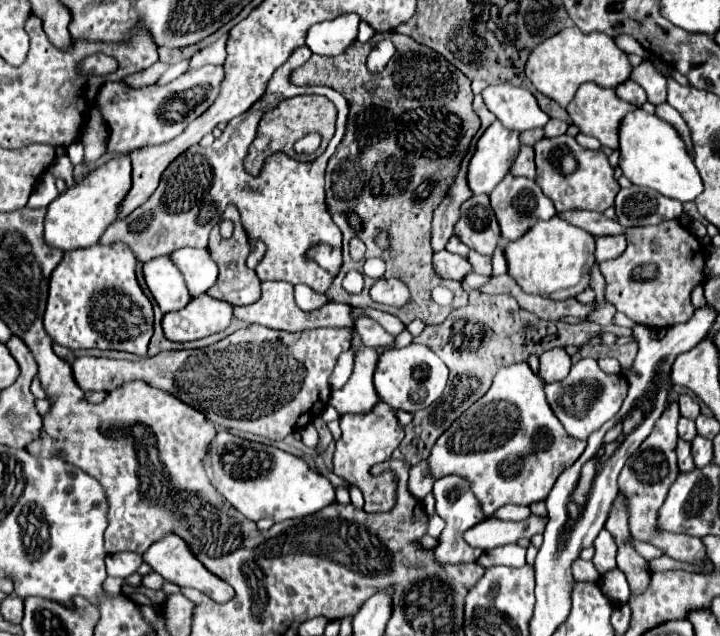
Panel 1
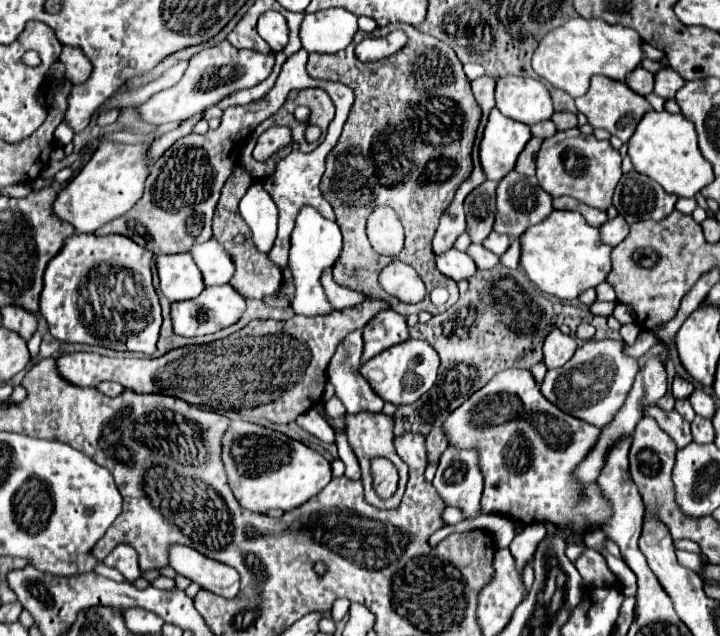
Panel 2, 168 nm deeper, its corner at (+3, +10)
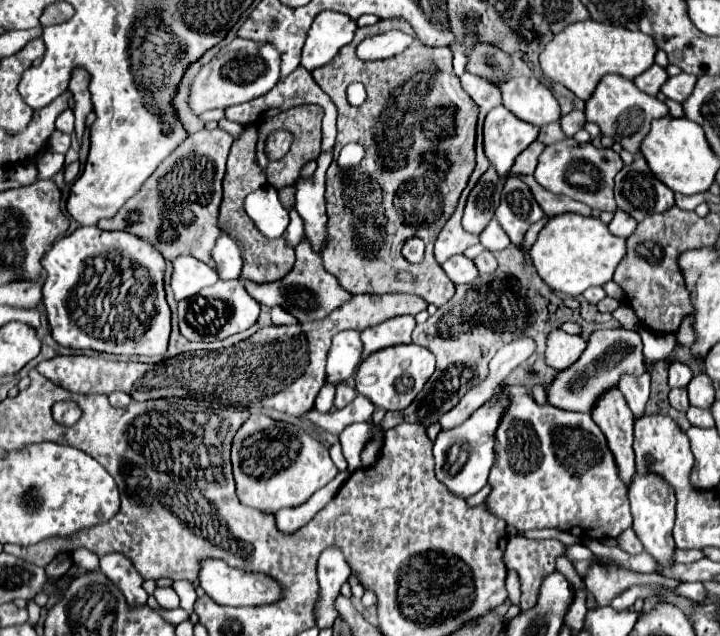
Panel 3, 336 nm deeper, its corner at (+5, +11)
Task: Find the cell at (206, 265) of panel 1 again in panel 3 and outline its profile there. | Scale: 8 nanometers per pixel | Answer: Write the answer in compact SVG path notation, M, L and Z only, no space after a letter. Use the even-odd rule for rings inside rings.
M223 233L213 249L213 259L219 267L219 279L239 279L243 269L243 257L241 247L235 239Z

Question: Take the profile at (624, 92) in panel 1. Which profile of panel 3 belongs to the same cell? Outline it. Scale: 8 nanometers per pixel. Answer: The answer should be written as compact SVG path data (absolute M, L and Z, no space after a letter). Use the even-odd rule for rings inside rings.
M653 65L653 67L649 67L645 73L641 73L639 77L635 77L633 81L635 81L635 85L637 85L641 91L645 91L645 93L649 93L649 95L657 95L659 89L661 89L661 85L663 85L667 79L669 79L667 71L665 71L663 67L659 67L659 65Z

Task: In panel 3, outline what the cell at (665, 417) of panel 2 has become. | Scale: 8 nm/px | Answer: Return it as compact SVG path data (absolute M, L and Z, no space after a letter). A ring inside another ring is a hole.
M649 373L635 377L635 375L621 375L619 389L625 395L631 411L635 417L643 417L643 409L649 397Z

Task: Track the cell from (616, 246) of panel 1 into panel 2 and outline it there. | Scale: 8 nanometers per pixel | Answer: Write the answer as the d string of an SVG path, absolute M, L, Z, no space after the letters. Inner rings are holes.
M617 216L617 218L613 218L613 220L607 220L607 222L599 228L599 232L601 232L601 242L603 242L603 244L607 244L607 246L617 246L619 242L623 242L623 240L627 238L627 234L629 234L629 224L625 222L625 218Z

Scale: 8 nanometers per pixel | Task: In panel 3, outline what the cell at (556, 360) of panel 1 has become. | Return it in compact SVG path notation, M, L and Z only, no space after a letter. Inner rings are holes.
M555 329L553 333L549 333L545 359L553 369L563 371L581 357L585 347L587 347L587 343L579 335L569 335L561 329Z

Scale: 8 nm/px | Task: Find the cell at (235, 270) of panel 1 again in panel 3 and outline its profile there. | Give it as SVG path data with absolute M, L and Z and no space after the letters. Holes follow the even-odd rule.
M245 125L243 133L235 139L231 153L229 153L229 161L227 161L227 173L223 179L223 203L221 203L221 215L219 215L219 225L221 231L227 233L229 237L233 237L235 241L241 243L243 249L243 277L245 279L253 279L253 281L277 281L281 277L285 277L285 273L289 273L289 269L295 263L295 249L283 239L267 239L263 237L255 223L251 221L251 217L245 213L243 209L243 201L249 193L261 189L267 185L267 177L263 173L263 169L257 165L255 159L255 145L257 145L257 125Z

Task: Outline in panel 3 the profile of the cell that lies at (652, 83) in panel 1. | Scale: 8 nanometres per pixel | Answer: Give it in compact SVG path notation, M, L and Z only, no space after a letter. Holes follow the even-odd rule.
M681 73L681 75L677 75L677 77L669 77L667 83L661 87L661 91L663 91L669 99L675 99L675 101L683 103L683 101L693 93L695 81L697 81L695 75Z

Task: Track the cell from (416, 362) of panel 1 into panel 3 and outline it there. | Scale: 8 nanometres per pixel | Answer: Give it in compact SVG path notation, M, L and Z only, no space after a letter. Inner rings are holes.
M415 343L387 347L371 353L369 357L365 357L365 361L361 361L355 373L355 389L359 395L367 397L375 407L381 407L385 411L401 411L411 405L415 395L433 375L433 371L435 371L435 357L425 347L419 347Z

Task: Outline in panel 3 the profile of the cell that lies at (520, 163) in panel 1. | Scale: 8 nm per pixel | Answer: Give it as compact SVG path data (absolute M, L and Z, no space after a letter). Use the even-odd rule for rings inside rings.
M539 141L529 145L529 149L525 149L525 153L521 153L521 157L517 157L511 171L515 175L533 175L535 167L537 167L537 159L543 153L543 149L545 149L545 145L541 145Z

